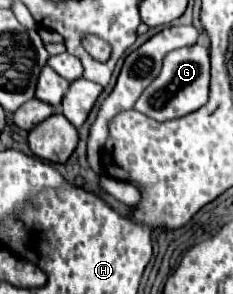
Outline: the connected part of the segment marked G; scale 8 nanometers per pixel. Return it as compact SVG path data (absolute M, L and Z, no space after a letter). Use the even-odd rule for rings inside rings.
M194 44L188 48L172 50L164 58L160 76L142 92L142 96L134 104L134 110L142 112L144 116L156 122L166 122L186 116L208 102L208 84L210 84L210 54L206 46Z

